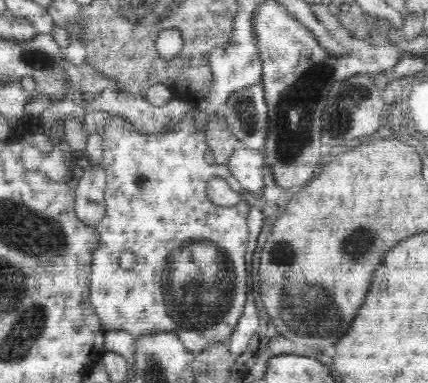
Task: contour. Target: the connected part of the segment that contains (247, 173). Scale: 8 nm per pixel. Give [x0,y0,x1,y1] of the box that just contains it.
[227,147,265,194]

